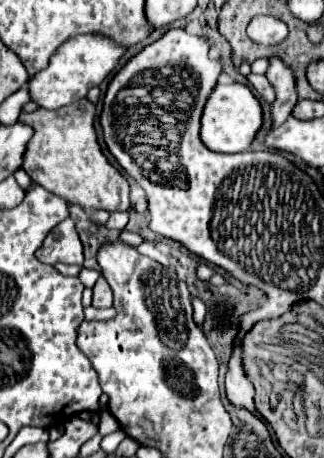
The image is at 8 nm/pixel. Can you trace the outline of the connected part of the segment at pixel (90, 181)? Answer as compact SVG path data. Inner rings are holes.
M79 99L53 111L23 111L21 121L33 125L35 129L35 135L27 143L27 151L23 157L23 169L35 183L83 209L105 209L109 213L129 209L129 181L107 161L97 143L97 133L93 127L93 103L89 103L87 99Z

